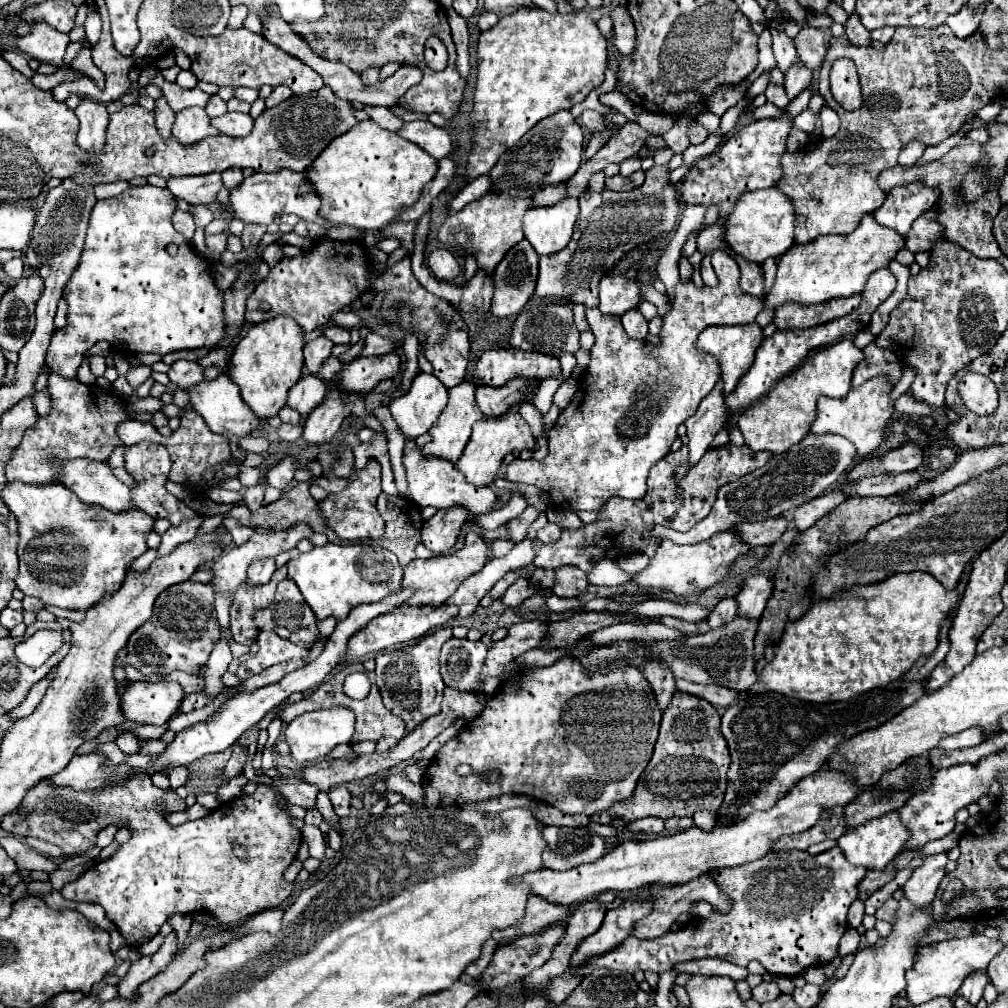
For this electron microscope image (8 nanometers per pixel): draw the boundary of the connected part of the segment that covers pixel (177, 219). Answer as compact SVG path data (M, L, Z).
M176 210L174 216L172 216L172 224L174 224L174 228L176 228L186 240L192 240L196 226L194 226L194 220L192 220L192 216L190 216L188 212Z

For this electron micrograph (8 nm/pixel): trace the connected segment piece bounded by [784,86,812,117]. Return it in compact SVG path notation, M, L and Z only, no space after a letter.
M811 86L799 94L784 111L791 117L796 117L803 110L807 109L810 98L812 97Z

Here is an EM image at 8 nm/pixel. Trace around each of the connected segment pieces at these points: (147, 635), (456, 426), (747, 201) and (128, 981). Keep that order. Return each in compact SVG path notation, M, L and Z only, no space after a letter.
M186 580L166 588L158 596L154 604L154 616L130 636L126 646L128 654L120 658L118 664L122 668L134 666L144 676L170 674L172 670L184 670L188 674L194 674L196 668L208 662L208 656L218 640L220 624L216 620L212 586Z
M464 380L462 384L448 390L450 392L448 406L440 414L438 422L430 428L432 442L428 442L422 448L424 454L434 454L450 462L456 462L460 458L464 446L470 440L472 424L484 418L474 400L476 388L478 384Z
M776 188L744 192L740 202L736 202L736 210L728 214L728 222L724 222L724 226L724 240L728 246L744 260L756 264L762 264L766 258L782 256L794 244L794 208L788 196L780 194Z
M172 932L170 936L164 938L160 950L152 956L142 956L140 960L136 960L130 968L130 972L126 974L126 978L120 982L120 996L122 998L136 998L136 988L150 980L152 976L156 976L160 970L164 970L168 966L168 962L172 962L174 954L178 952L178 934Z

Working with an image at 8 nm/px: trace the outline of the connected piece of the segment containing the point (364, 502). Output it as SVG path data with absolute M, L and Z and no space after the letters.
M370 460L364 470L350 476L350 486L344 492L328 494L328 498L320 502L326 524L344 540L378 540L384 534L384 520L376 510L380 492L380 464L376 460Z

